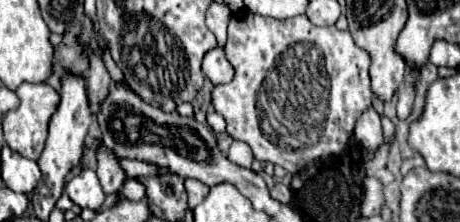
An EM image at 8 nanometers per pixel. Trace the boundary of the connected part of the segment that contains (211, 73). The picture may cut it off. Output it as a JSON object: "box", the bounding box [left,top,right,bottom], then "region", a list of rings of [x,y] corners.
{"box":[203,48,235,84],"region":[[[213,48],[213,50],[209,50],[205,54],[205,58],[203,58],[203,74],[213,84],[225,84],[225,82],[233,80],[235,70],[229,64],[229,60],[225,58],[223,48]]]}

